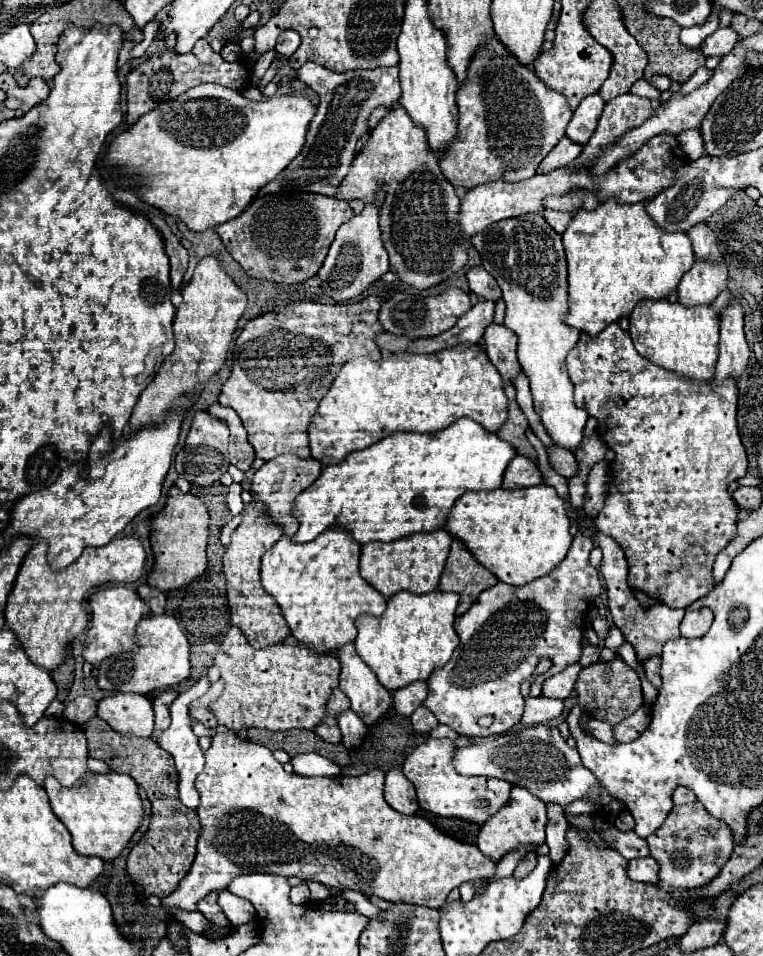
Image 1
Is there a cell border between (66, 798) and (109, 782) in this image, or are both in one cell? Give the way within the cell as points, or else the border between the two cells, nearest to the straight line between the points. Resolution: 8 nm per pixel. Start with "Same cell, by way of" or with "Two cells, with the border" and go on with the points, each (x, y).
Same cell, by way of (87, 791)

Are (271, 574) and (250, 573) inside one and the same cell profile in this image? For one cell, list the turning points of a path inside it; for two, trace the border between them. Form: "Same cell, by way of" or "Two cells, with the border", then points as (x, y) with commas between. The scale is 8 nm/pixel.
Two cells, with the border (283, 535), (261, 558), (261, 582), (262, 587), (270, 595), (274, 596), (275, 602), (282, 609), (284, 619), (286, 619), (291, 634)

